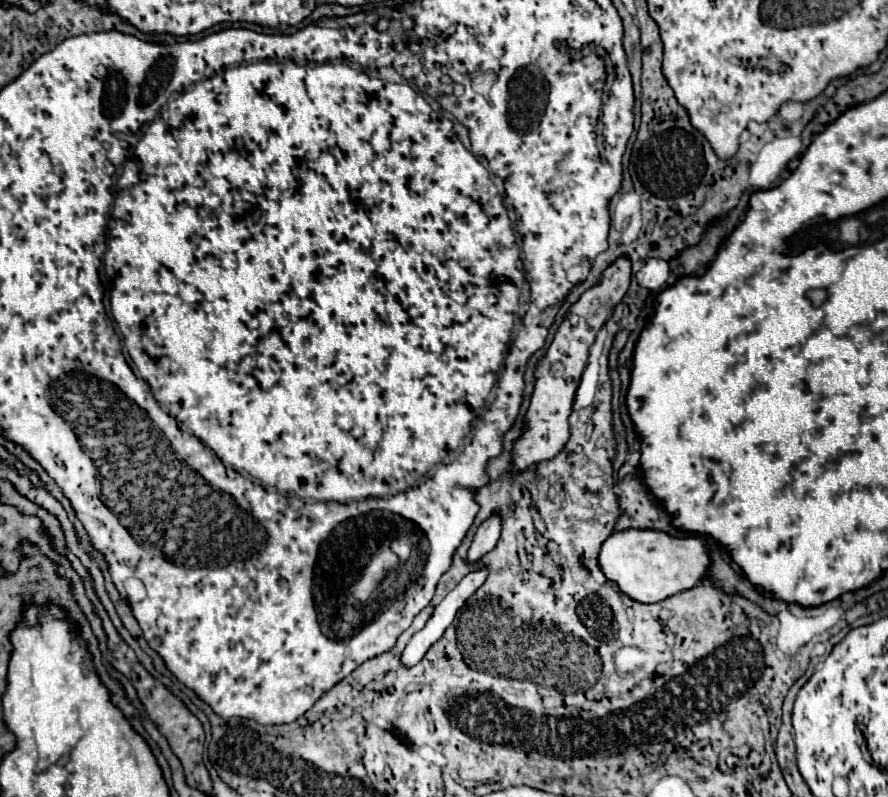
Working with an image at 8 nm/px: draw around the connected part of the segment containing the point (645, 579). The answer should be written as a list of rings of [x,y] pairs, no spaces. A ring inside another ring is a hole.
[[[625,529],[625,531],[611,533],[611,537],[607,537],[603,541],[601,551],[597,555],[597,563],[601,565],[601,571],[605,573],[605,577],[609,577],[609,581],[617,583],[621,593],[631,597],[633,601],[657,603],[657,601],[663,601],[679,591],[691,589],[697,583],[701,583],[705,579],[705,569],[709,567],[709,553],[707,553],[705,541],[699,537],[677,539],[677,537],[671,537],[661,531],[653,531],[653,529]]]

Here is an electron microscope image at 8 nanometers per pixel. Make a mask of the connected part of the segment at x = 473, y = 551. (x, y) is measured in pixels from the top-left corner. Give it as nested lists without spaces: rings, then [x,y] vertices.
[[[491,515],[487,521],[483,521],[475,533],[475,539],[467,551],[467,563],[477,563],[485,553],[489,553],[501,533],[501,519],[499,515]]]

